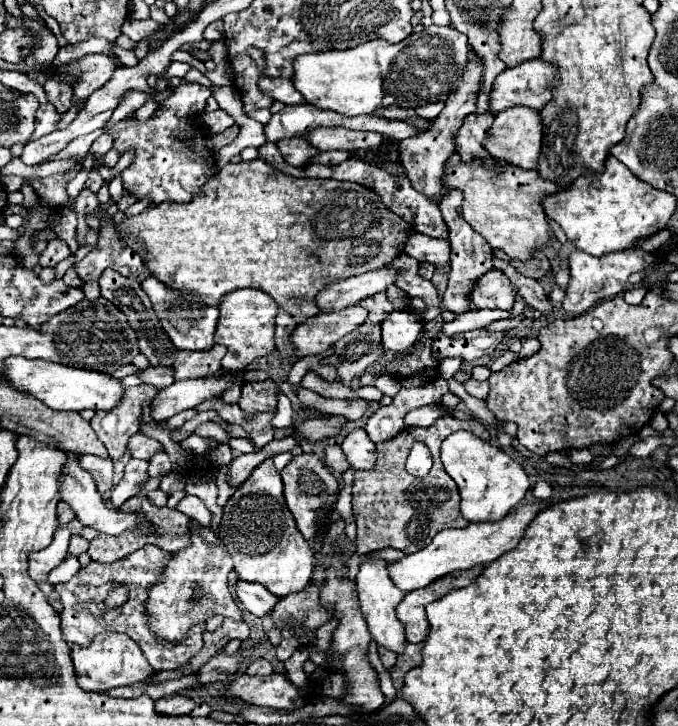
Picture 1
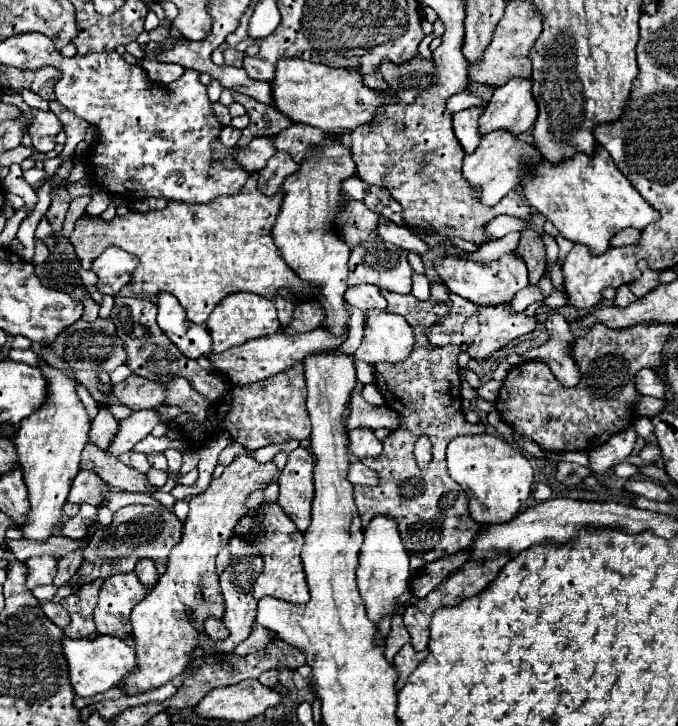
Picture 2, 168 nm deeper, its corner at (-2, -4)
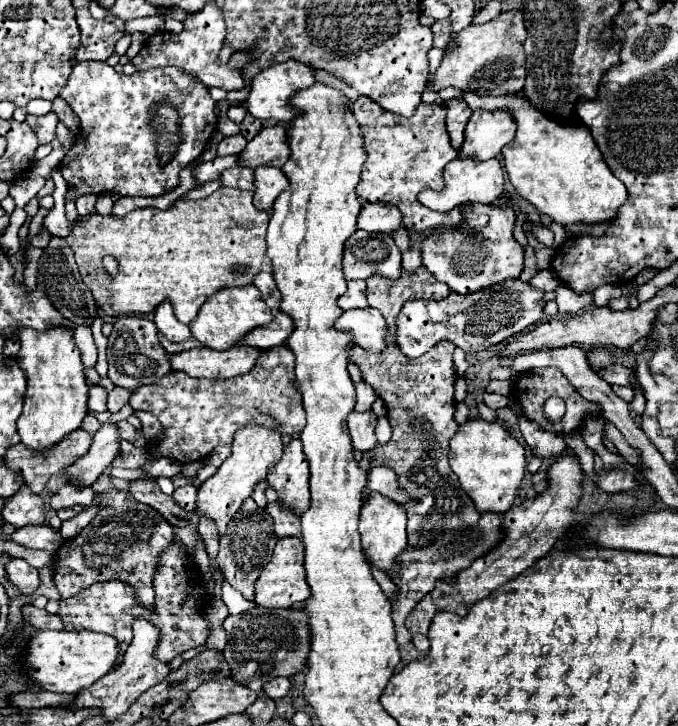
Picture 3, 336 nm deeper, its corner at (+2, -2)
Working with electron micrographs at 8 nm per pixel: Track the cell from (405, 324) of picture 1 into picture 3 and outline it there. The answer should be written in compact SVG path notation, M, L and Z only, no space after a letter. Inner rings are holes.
M374 308L346 310L334 326L338 330L350 330L354 334L354 342L370 352L386 350L386 320Z

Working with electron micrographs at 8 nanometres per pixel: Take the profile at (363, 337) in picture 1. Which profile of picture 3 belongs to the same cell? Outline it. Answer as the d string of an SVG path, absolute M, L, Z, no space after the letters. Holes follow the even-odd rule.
M352 280L348 282L346 294L338 298L340 308L368 308L366 300L366 282L364 280Z

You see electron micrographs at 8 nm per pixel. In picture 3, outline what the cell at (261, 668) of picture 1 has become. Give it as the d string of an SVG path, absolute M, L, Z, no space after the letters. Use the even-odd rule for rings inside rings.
M278 676L278 678L268 680L268 682L262 686L262 690L264 690L266 696L270 696L272 700L276 700L276 698L282 698L282 696L288 694L288 690L290 690L290 682L288 682L288 678Z

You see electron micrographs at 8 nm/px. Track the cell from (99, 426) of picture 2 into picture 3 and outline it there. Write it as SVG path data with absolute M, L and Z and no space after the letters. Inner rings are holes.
M86 430L68 434L68 438L44 454L28 450L24 444L14 444L4 454L4 466L10 466L12 472L18 472L24 478L24 484L34 494L40 494L48 478L82 458L90 450L90 444L92 434Z

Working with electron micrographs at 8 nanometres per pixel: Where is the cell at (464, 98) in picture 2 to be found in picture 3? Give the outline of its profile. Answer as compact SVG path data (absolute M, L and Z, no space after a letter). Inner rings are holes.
M462 92L462 98L468 102L472 110L510 110L516 118L518 130L516 140L512 140L502 150L504 168L508 172L508 178L516 192L526 198L530 204L538 208L540 214L550 216L556 224L570 226L570 224L602 224L608 220L614 220L618 214L618 208L628 200L626 186L610 172L608 164L604 162L598 146L594 144L594 138L586 126L560 126L558 122L552 122L546 118L540 110L536 110L522 94L506 94L506 96L478 96Z

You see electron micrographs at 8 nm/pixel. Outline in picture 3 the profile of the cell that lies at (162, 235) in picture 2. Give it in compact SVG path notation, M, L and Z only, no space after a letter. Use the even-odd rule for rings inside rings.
M218 188L214 194L202 200L176 200L170 208L138 208L126 216L102 216L90 214L86 220L76 222L68 234L68 246L74 250L78 270L84 284L92 290L96 304L108 314L144 314L152 312L162 300L170 300L176 318L182 324L190 324L200 306L216 294L220 288L246 286L252 284L258 272L272 274L272 260L266 256L266 226L270 222L270 212L256 210L252 204L250 190ZM110 254L120 262L120 274L110 278L102 270L102 258Z

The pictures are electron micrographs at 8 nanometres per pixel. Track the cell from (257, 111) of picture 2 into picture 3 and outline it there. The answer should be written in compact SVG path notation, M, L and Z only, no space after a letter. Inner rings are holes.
M246 114L244 122L240 126L242 126L242 136L246 140L252 140L264 126L268 126L268 122L260 122L260 118L252 118L250 114Z

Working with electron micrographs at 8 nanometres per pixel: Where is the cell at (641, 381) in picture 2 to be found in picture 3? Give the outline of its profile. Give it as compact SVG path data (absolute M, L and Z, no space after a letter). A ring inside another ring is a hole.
M612 364L604 370L598 372L600 378L604 378L608 384L620 384L620 386L630 386L634 380L634 370L628 366L620 366L620 364Z

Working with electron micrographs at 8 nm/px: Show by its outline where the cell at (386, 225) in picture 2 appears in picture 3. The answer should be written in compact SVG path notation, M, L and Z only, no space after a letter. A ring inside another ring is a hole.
M366 202L358 216L358 228L376 234L394 234L402 226L402 214L386 202Z

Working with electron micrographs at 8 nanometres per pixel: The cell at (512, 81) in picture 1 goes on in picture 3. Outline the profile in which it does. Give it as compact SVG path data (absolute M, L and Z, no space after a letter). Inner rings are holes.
M474 110L468 126L466 140L460 148L460 156L476 156L480 160L496 158L502 148L512 142L516 134L516 120L508 112Z

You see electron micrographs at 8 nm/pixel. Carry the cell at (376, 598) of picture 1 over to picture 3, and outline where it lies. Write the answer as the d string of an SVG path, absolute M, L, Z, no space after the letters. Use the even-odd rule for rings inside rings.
M370 492L368 502L362 506L360 512L360 542L362 552L366 560L370 560L370 566L382 572L396 572L400 570L400 562L396 558L406 550L406 512L400 504L388 500L386 496L380 496L376 492Z

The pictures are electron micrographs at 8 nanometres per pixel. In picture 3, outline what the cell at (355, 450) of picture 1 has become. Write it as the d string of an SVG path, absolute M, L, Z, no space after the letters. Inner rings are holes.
M352 412L348 416L348 430L352 436L352 446L358 452L368 452L372 450L378 442L374 436L374 426L376 426L376 416L374 412Z

